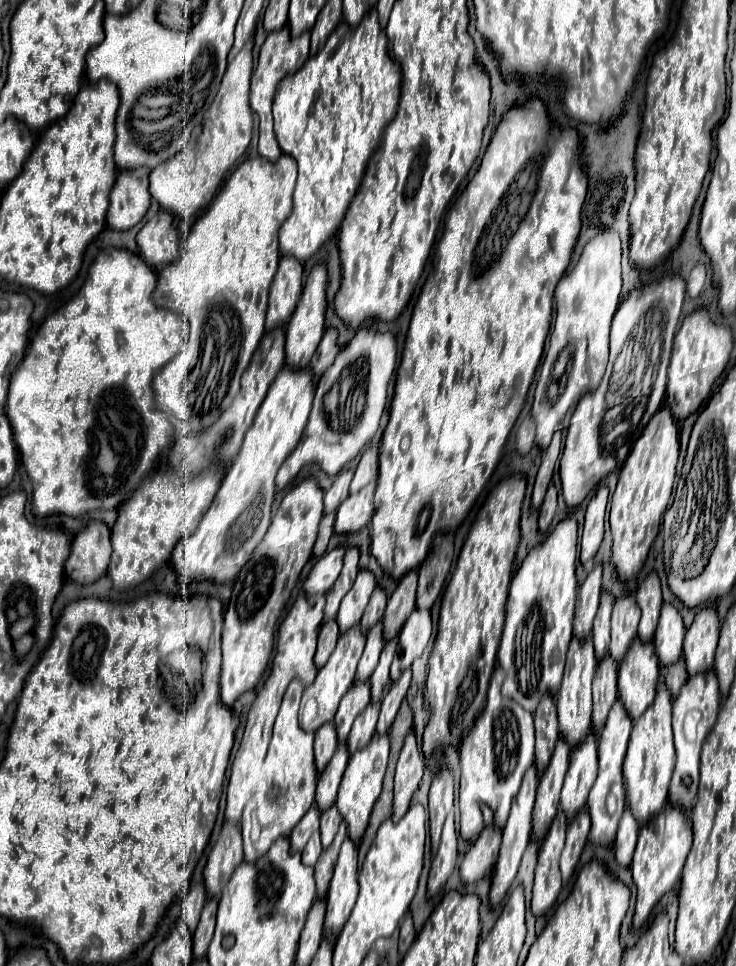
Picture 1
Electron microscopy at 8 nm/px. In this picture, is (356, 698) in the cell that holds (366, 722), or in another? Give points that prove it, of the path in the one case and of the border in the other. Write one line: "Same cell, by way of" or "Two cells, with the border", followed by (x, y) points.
Two cells, with the border (347, 743), (347, 739), (349, 738), (353, 723), (356, 721), (356, 718), (371, 704), (371, 702)

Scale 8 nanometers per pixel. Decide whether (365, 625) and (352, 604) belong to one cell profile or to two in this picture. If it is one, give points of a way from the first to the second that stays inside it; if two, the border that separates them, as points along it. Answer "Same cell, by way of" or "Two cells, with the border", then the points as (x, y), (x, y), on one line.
Two cells, with the border (359, 625), (362, 616), (364, 615), (366, 606), (370, 601), (371, 595), (373, 594), (373, 591), (377, 588), (377, 586)

